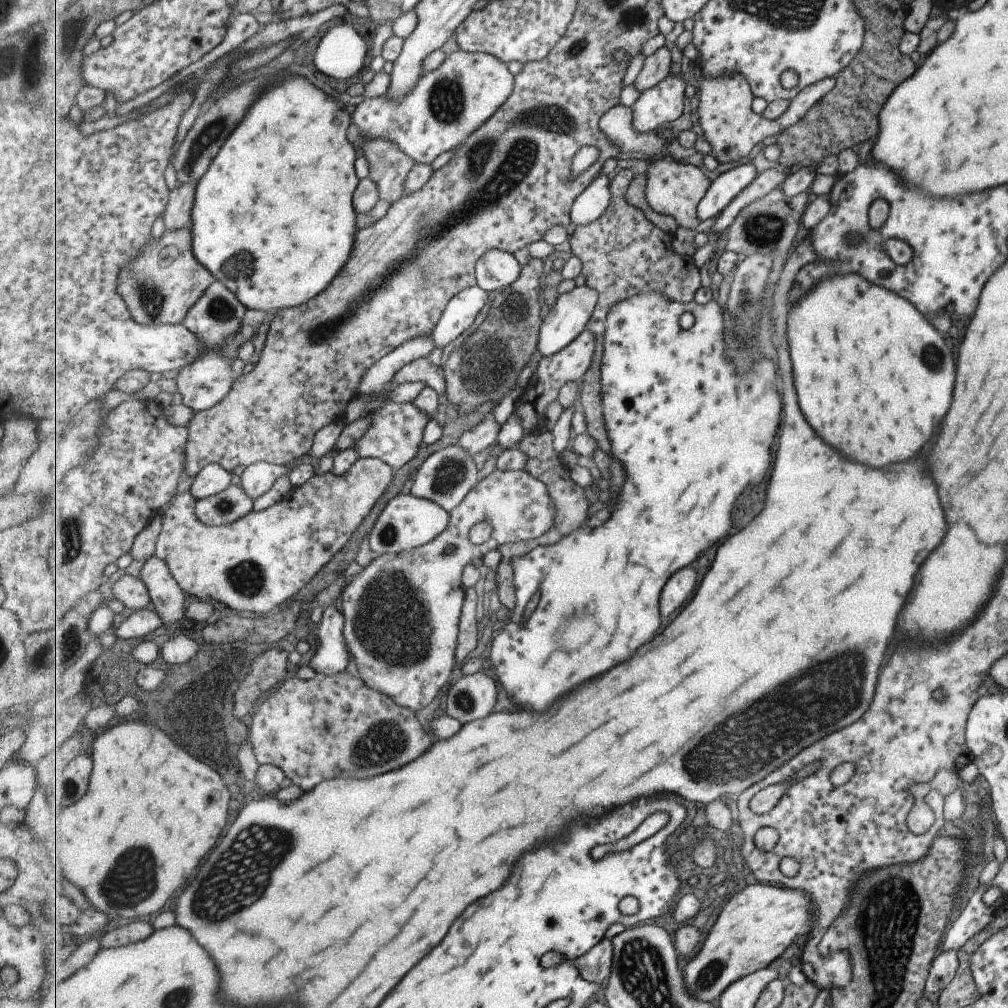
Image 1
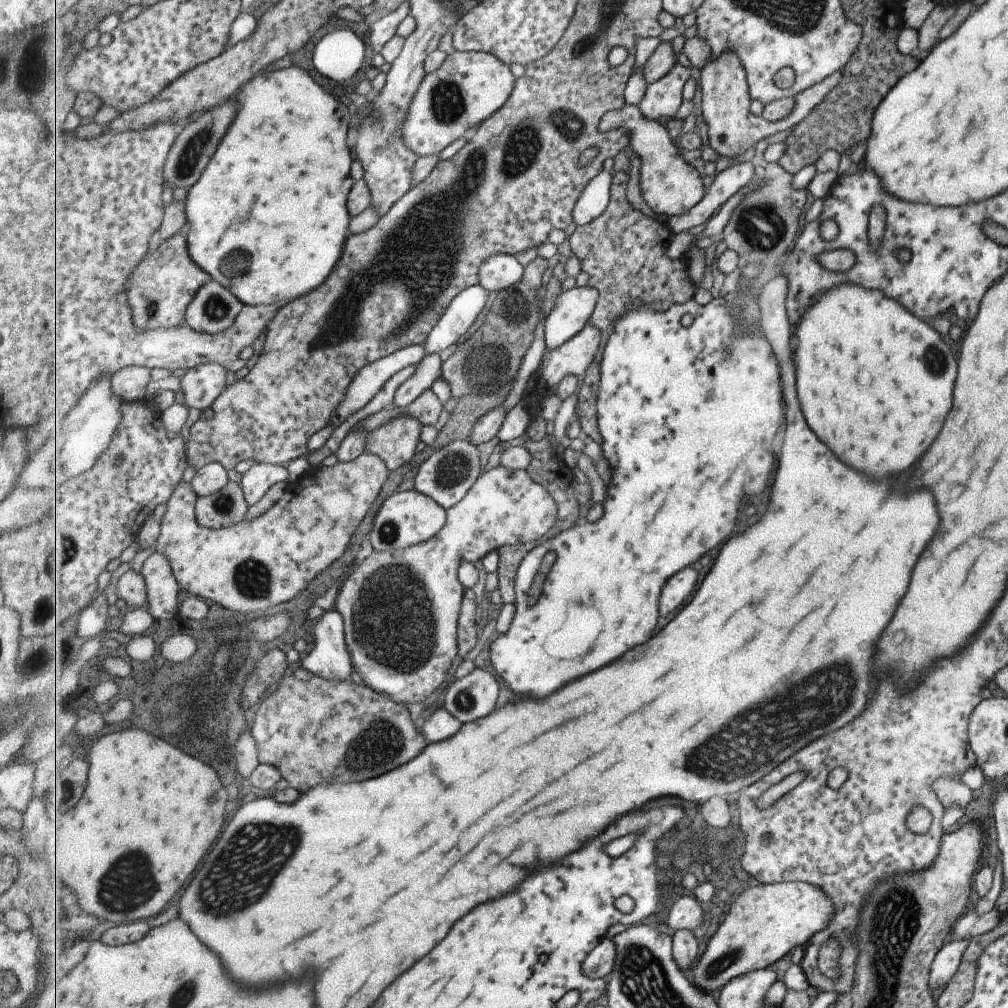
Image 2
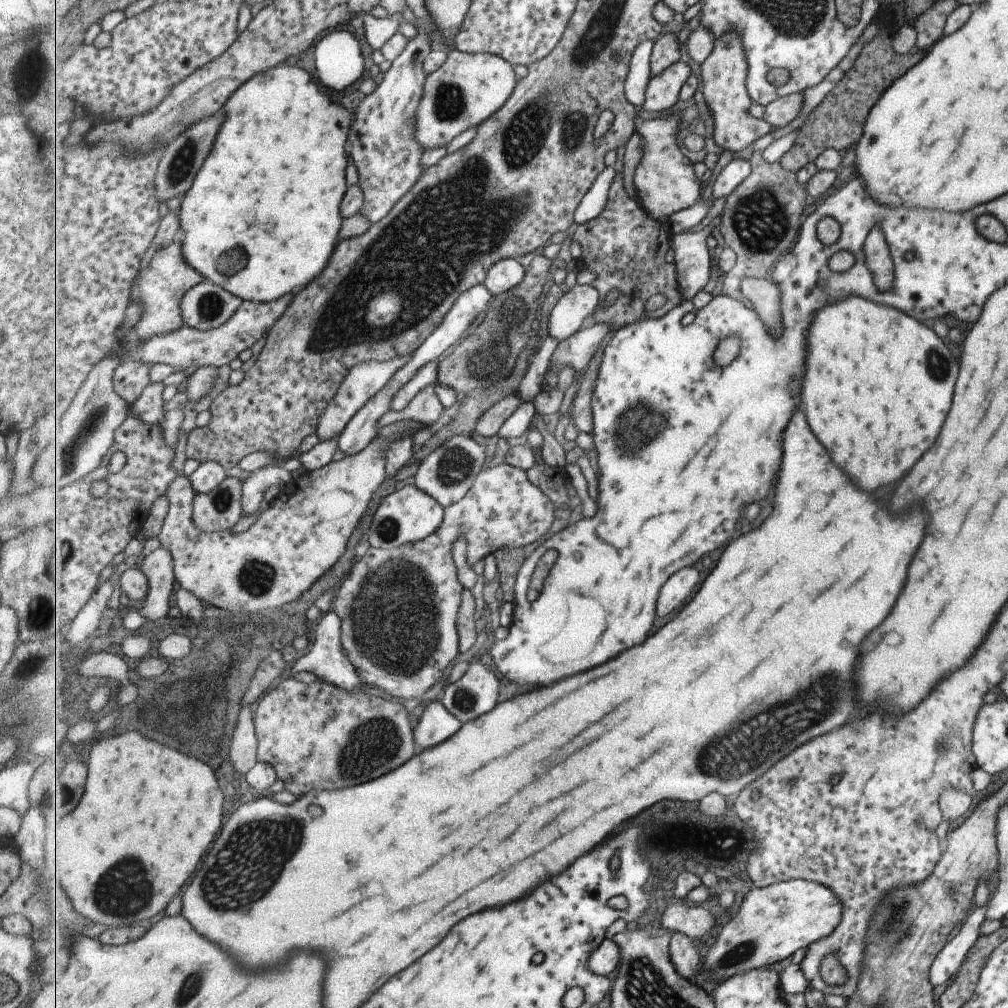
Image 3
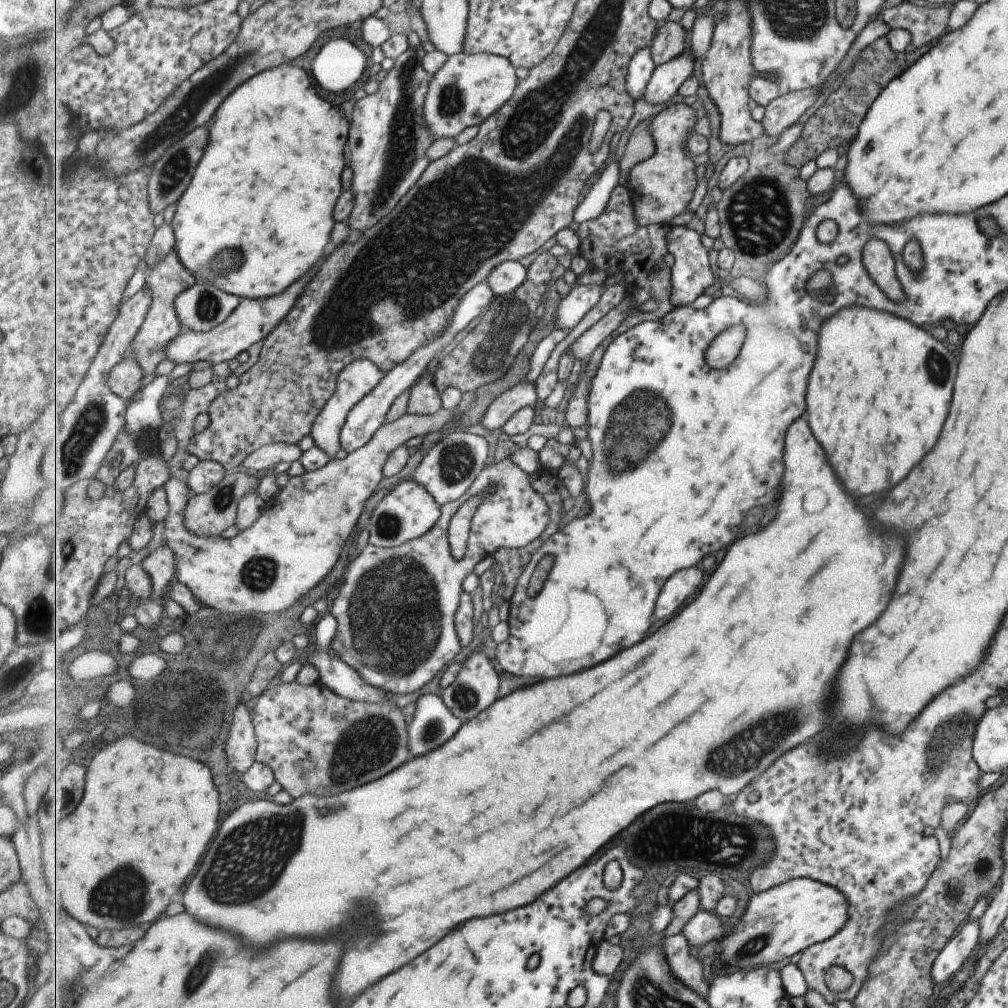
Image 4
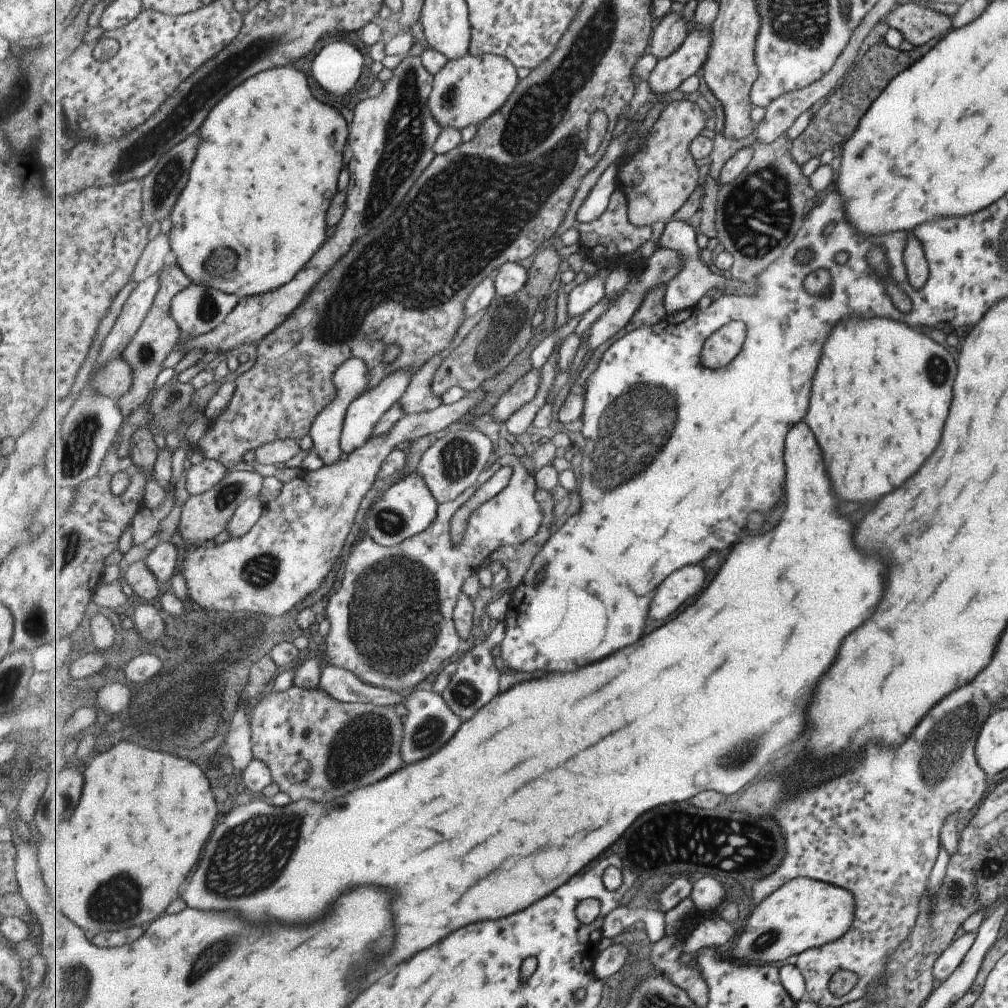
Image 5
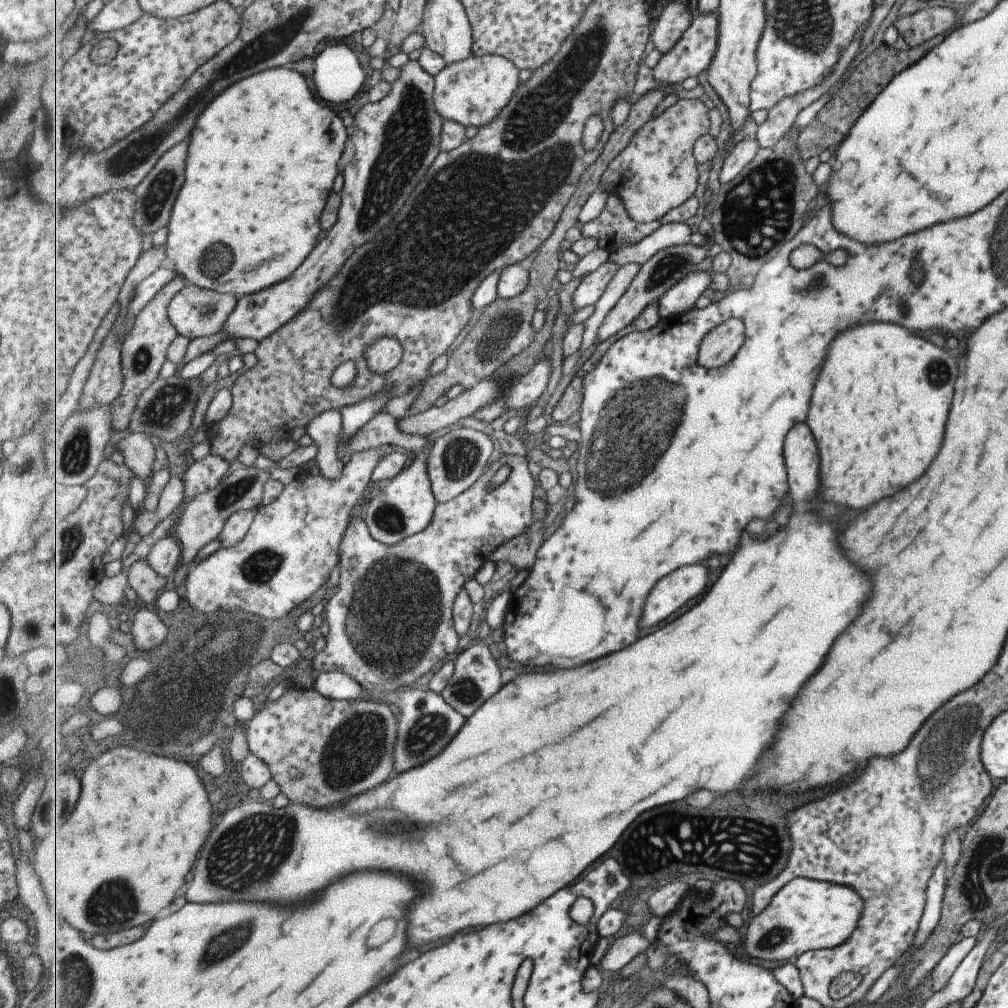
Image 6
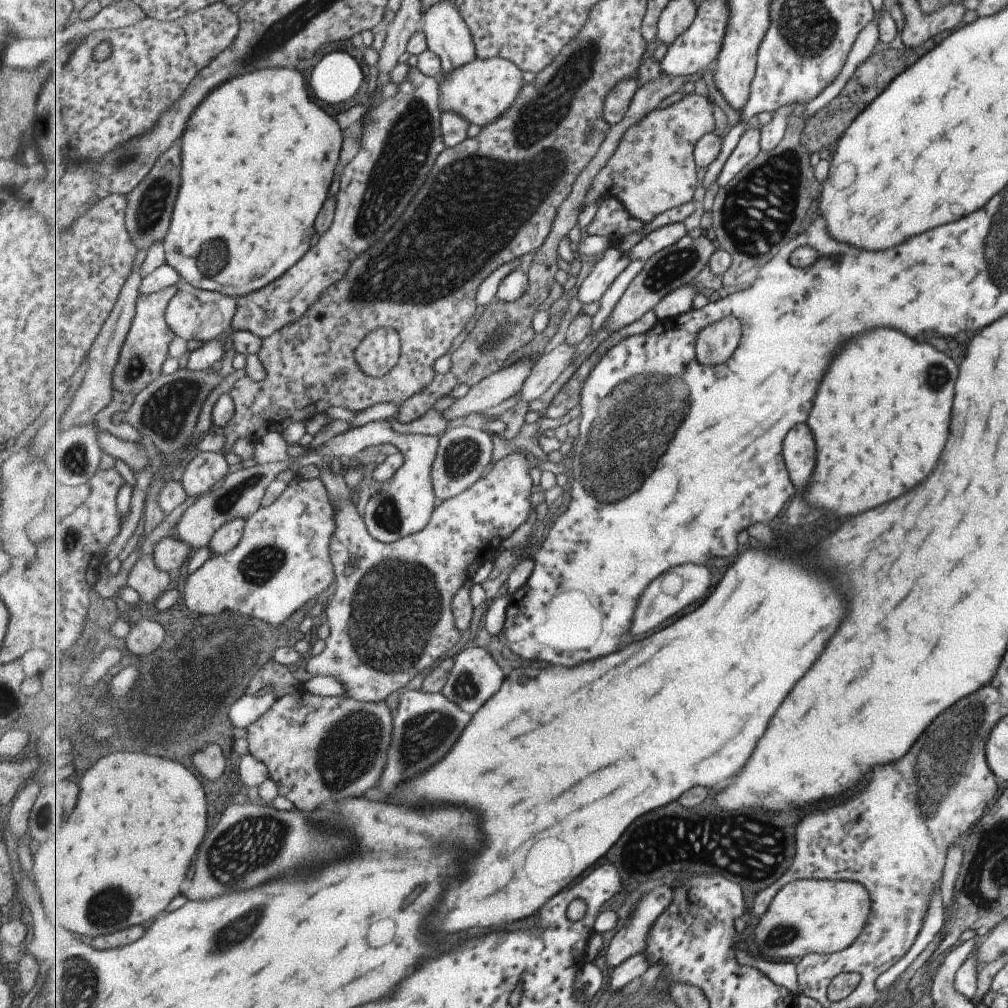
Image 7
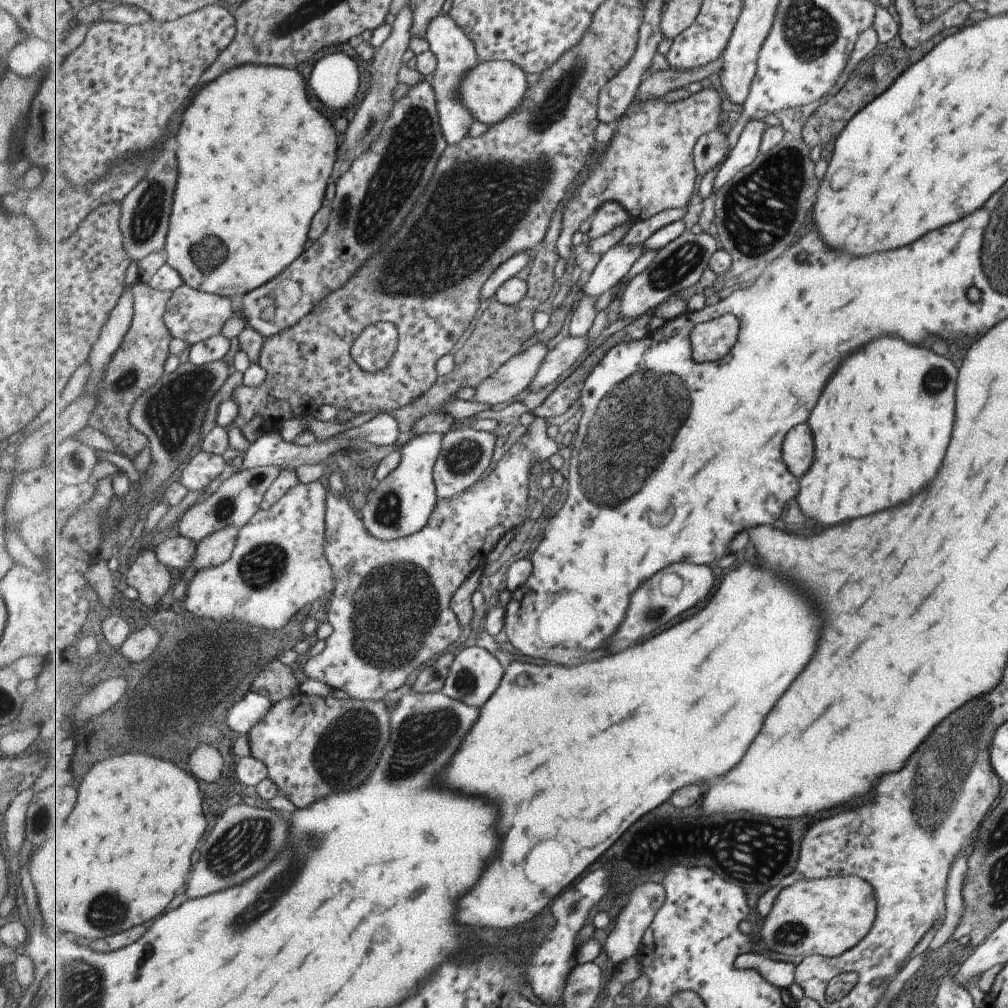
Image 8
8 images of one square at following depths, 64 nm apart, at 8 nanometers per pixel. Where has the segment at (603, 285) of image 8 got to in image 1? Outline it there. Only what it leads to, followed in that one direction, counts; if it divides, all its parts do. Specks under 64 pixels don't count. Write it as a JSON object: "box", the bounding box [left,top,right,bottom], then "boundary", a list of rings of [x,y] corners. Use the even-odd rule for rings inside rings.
{"box":[540,284,599,356],"boundary":[[[586,284],[560,295],[541,325],[540,354],[553,356],[571,345],[588,328],[599,300],[599,292]]]}

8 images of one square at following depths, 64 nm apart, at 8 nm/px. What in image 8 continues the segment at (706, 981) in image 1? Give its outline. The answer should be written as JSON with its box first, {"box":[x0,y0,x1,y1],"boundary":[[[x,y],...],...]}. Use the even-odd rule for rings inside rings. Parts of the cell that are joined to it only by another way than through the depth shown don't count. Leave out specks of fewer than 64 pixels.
{"box":[760,876,876,957],"boundary":[[[857,876],[800,879],[781,891],[760,929],[771,952],[785,956],[836,957],[867,936],[876,922],[876,896],[872,884]]]}

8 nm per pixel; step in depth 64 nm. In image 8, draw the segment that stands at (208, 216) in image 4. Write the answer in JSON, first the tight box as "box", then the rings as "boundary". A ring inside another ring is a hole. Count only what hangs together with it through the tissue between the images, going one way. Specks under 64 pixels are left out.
{"box":[164,64,341,301],"boundary":[[[249,64],[239,66],[239,70],[233,68],[233,70],[229,70],[229,74],[209,82],[207,86],[201,86],[201,90],[195,94],[191,104],[184,108],[178,134],[175,134],[175,140],[178,141],[177,170],[180,173],[177,178],[172,216],[170,217],[168,245],[164,253],[165,262],[179,271],[184,284],[205,293],[214,293],[237,301],[248,293],[253,293],[253,290],[264,286],[265,283],[271,282],[273,278],[277,278],[305,252],[305,242],[309,240],[311,222],[325,203],[327,184],[329,184],[329,178],[333,174],[333,168],[335,168],[335,162],[339,156],[337,150],[340,150],[339,140],[341,140],[341,136],[337,136],[333,122],[325,114],[315,110],[307,92],[309,92],[307,82],[293,68]]]}

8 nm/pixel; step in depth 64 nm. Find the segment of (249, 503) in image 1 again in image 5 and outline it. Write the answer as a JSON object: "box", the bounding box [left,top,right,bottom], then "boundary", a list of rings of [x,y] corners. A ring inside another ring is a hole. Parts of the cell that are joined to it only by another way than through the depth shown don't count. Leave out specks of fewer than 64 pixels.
{"box":[177,470,264,545],"boundary":[[[239,470],[231,472],[217,487],[207,493],[191,495],[184,504],[177,527],[183,540],[200,545],[203,541],[213,540],[221,532],[227,531],[241,504],[249,501],[249,498],[259,497],[263,488],[264,478],[261,474],[251,470]]]}

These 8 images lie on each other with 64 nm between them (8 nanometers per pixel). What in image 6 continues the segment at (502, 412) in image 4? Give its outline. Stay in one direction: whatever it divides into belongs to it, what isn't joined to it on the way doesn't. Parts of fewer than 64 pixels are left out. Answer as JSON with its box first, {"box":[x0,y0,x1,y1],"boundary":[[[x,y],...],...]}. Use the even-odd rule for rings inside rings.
{"box":[505,358,551,411],"boundary":[[[546,358],[529,370],[528,374],[519,380],[507,394],[505,411],[519,411],[527,406],[535,405],[543,396],[543,392],[547,390],[549,376],[551,376],[551,364]]]}

